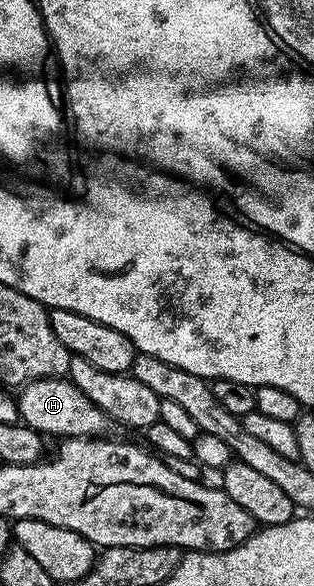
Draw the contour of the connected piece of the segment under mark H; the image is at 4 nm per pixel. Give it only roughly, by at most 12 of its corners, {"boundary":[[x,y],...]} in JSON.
{"boundary":[[69,379],[17,394],[21,424],[57,439],[101,437],[106,413]]}

